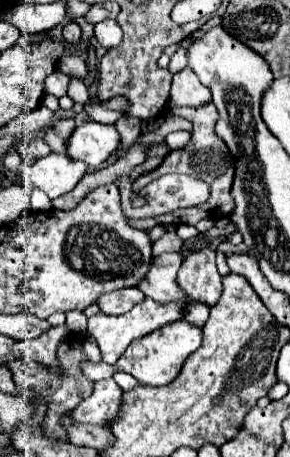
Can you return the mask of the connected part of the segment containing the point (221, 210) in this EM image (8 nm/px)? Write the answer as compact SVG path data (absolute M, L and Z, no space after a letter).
M209 101L207 105L201 105L199 108L190 107L173 107L167 110L167 116L178 115L180 117L189 119L193 123L193 137L189 141L189 145L185 145L183 149L175 149L175 151L169 151L167 157L163 159L163 165L159 165L159 169L153 169L151 173L139 177L139 181L135 181L133 189L141 189L145 185L149 185L151 181L159 179L161 175L167 175L167 173L183 173L183 175L191 175L195 179L201 179L205 181L209 187L211 187L211 197L209 201L201 203L201 205L195 205L195 207L187 207L187 209L177 209L173 213L167 213L167 215L161 215L157 219L127 219L127 223L131 227L137 227L137 229L145 229L149 231L151 227L155 227L157 223L167 223L167 225L179 225L179 223L187 223L187 225L197 225L197 221L201 219L221 219L221 217L227 217L235 203L233 203L233 197L231 197L231 183L233 183L233 173L235 173L235 159L233 155L229 153L227 145L215 135L213 127L217 123L217 109L213 105L213 101Z

